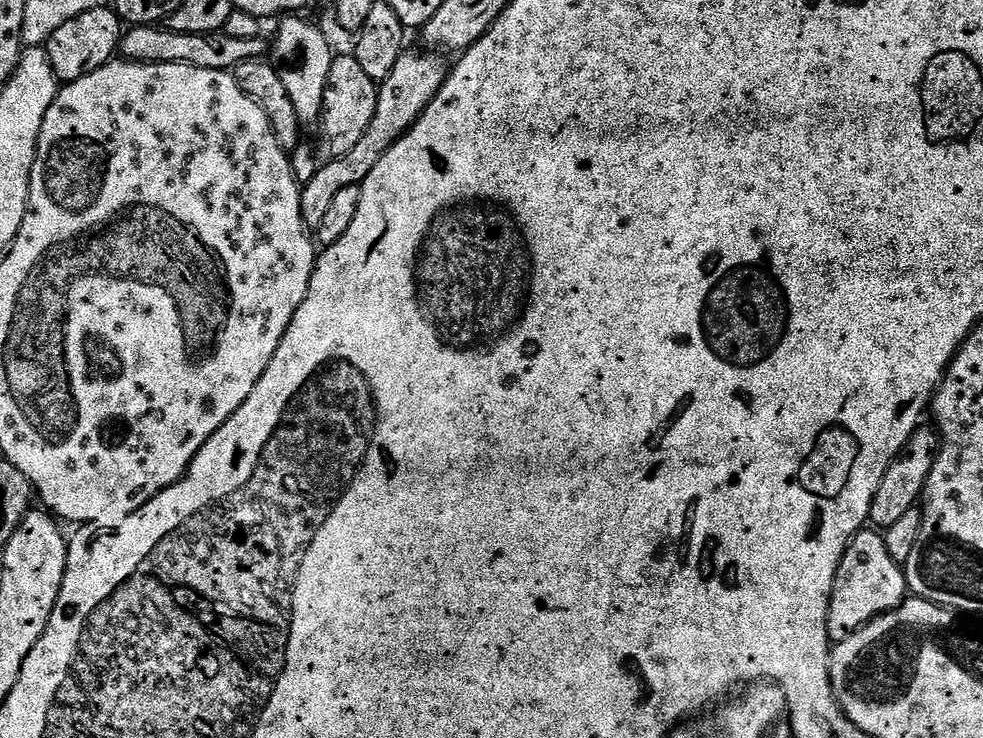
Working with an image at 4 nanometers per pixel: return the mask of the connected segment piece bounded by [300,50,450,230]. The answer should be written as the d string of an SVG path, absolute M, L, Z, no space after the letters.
M405 50L394 62L394 70L390 70L390 78L382 81L378 88L378 106L374 110L374 119L370 121L370 130L362 134L362 139L341 156L332 156L327 162L321 163L320 169L300 189L300 209L304 226L314 230L322 226L322 221L329 210L333 198L345 186L363 185L364 179L382 162L386 150L394 146L418 122L418 118L430 106L430 102L442 90L448 78L450 64L443 60L443 55L432 50L412 52Z

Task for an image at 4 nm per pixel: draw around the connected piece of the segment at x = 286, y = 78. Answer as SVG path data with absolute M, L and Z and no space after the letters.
M289 14L279 21L276 32L280 36L292 36L280 44L274 63L280 69L280 77L290 94L290 102L294 102L294 110L298 113L301 125L319 125L324 115L324 95L326 94L326 78L330 78L330 66L334 59L334 51L324 36L316 36L320 28L311 24L300 14Z

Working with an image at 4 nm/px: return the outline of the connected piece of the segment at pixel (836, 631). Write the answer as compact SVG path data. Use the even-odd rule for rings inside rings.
M876 530L868 531L860 531L849 542L846 554L842 554L842 562L834 578L834 590L830 598L829 641L845 640L871 620L877 620L882 613L899 608L909 595L904 569L894 562L894 558L890 558L890 550L886 550L883 535Z

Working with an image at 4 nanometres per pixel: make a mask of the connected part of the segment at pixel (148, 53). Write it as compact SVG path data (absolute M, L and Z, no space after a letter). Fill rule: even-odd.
M138 24L129 27L120 37L119 55L125 60L133 60L139 64L185 64L198 66L202 70L235 69L237 64L247 60L263 57L263 39L247 40L246 38L230 38L222 32L206 34L182 34L171 32L166 26L149 26Z

